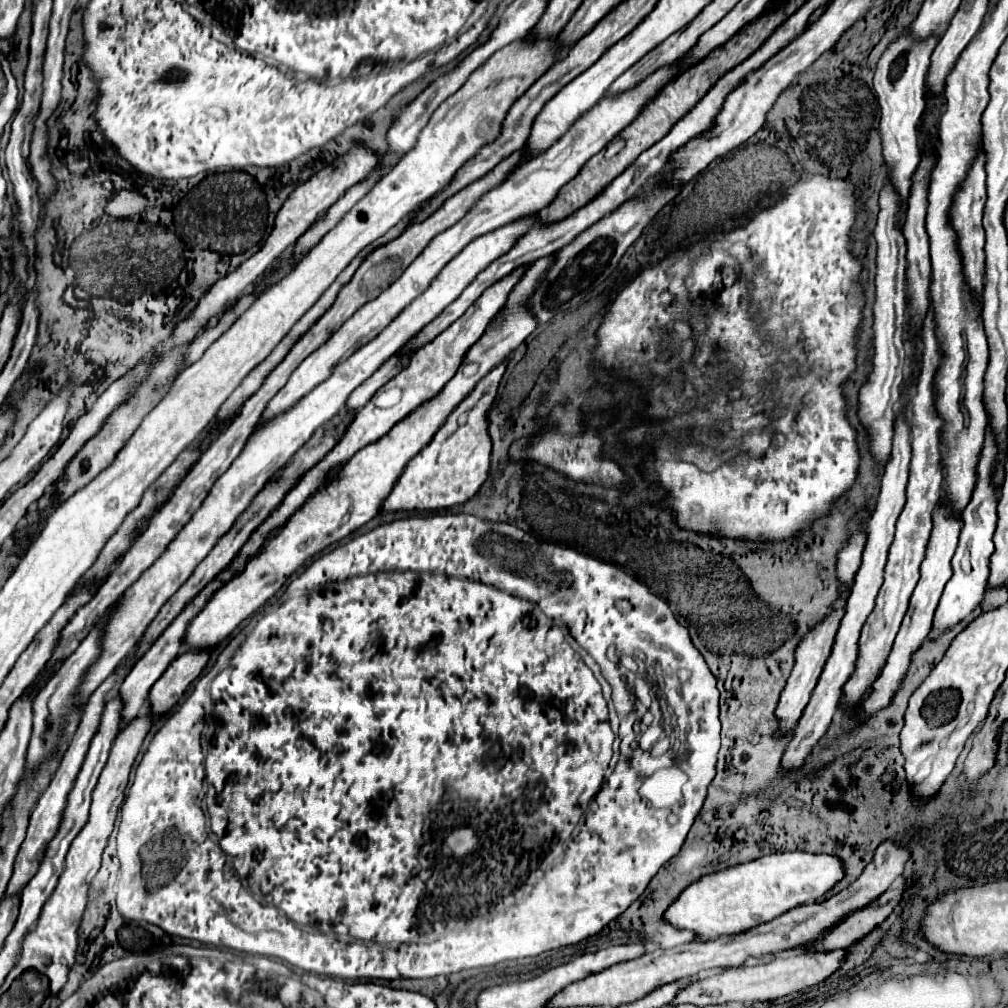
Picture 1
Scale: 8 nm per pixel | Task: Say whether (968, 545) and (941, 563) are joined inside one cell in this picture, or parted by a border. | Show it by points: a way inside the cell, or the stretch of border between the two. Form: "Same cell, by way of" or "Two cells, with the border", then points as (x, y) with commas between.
Two cells, with the border (928, 638), (942, 592), (945, 585), (949, 582), (951, 575), (953, 575), (952, 558), (958, 547), (960, 532), (963, 528), (963, 520), (958, 516)

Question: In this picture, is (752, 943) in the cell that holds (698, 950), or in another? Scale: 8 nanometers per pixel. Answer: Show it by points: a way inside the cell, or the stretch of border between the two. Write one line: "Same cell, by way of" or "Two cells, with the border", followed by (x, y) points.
Same cell, by way of (725, 951)

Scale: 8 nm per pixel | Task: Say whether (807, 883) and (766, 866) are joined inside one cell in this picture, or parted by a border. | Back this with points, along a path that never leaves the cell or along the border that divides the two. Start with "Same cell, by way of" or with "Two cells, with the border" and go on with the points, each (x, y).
Same cell, by way of (787, 880)

